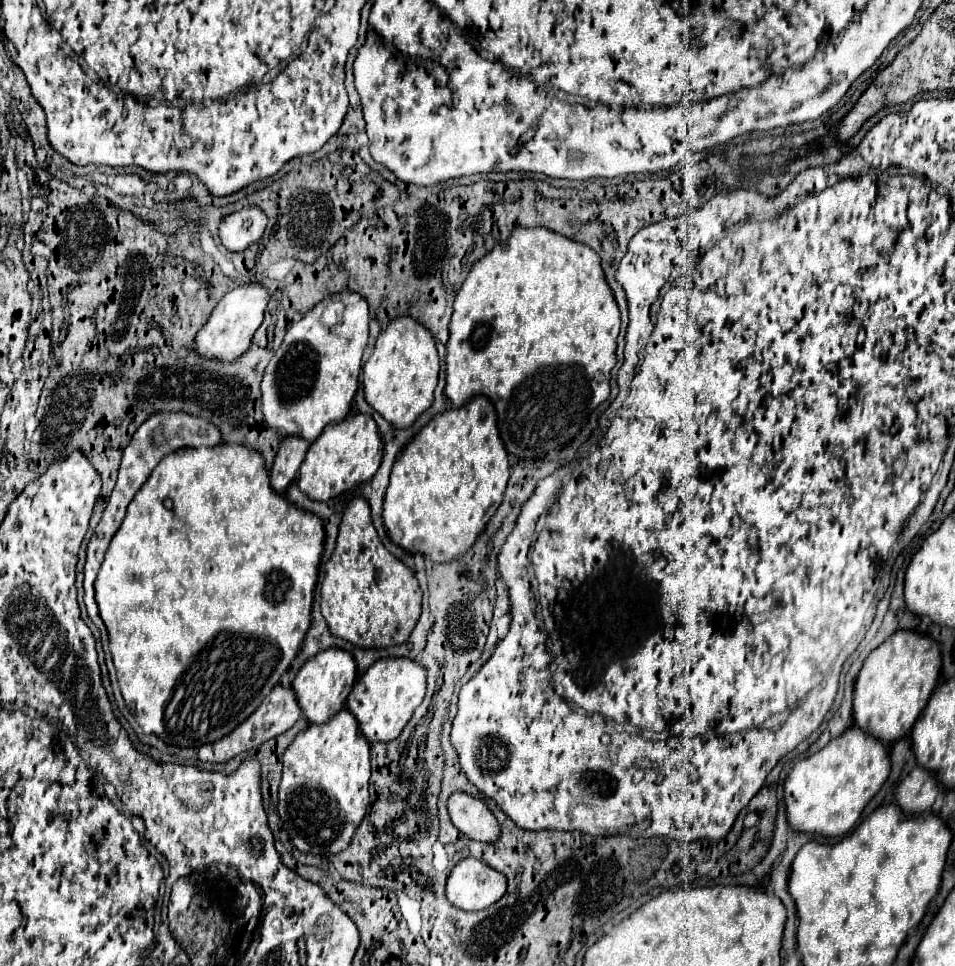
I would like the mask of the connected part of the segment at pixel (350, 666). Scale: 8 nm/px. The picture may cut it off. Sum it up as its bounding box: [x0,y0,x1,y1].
[293,648,357,724]

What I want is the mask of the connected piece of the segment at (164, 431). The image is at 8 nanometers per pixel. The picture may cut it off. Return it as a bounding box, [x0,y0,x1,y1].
[83,412,221,652]

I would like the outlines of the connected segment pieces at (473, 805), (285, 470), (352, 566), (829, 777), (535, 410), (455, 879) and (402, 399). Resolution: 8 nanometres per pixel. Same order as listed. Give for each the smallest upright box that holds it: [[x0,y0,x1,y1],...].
[[447,792,499,842],[271,436,309,494],[321,498,421,648],[783,726,891,838],[445,228,619,460],[447,872,507,910],[361,316,439,428]]

